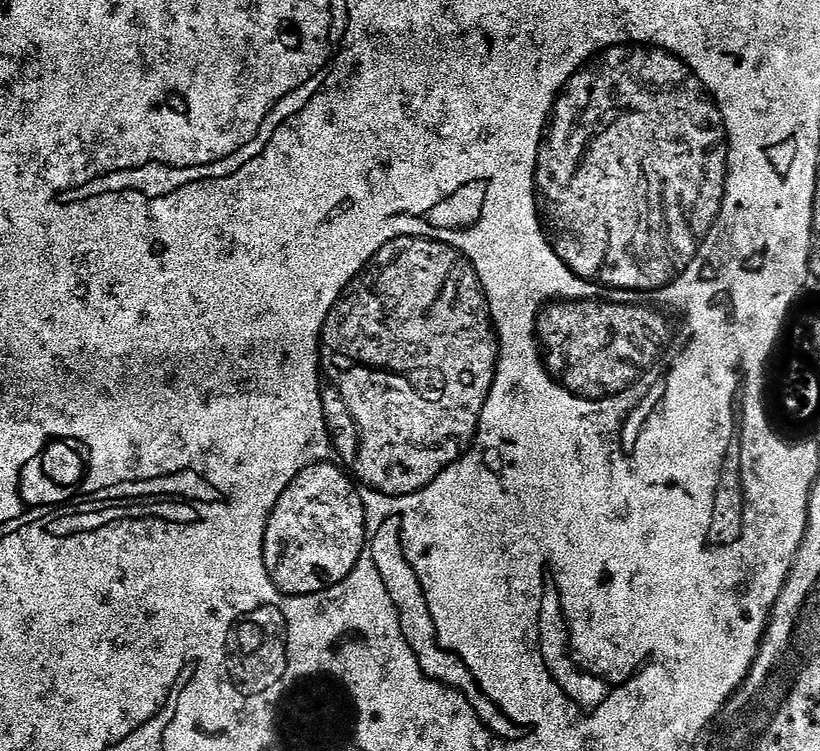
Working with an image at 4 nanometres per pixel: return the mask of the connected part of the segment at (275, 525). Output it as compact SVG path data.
M332 460L304 464L288 476L288 484L324 484L324 488L280 488L272 508L264 512L260 556L264 556L264 568L284 600L325 596L352 580L352 572L356 572L356 564L364 556L364 544L372 536L368 532L368 504L364 504L364 496L388 496L388 492L380 492L380 484L360 484L368 492L360 492L356 484L352 488L336 488L336 484L328 488L328 480L348 480L348 476L352 472L336 472Z

